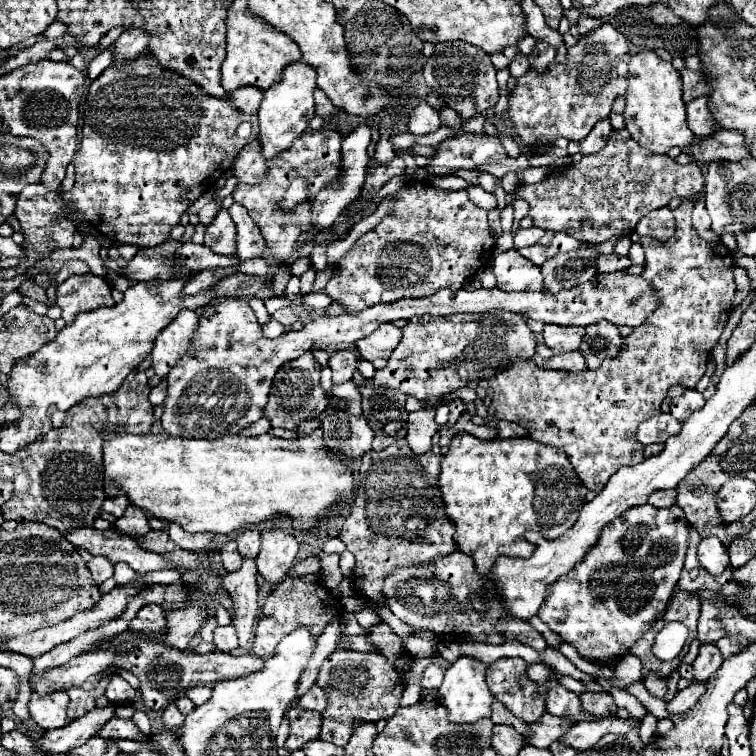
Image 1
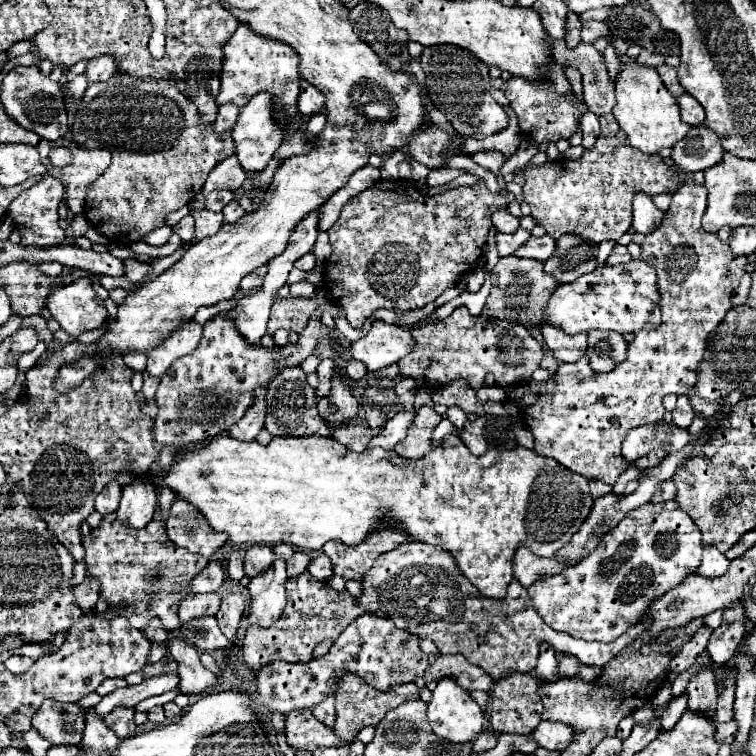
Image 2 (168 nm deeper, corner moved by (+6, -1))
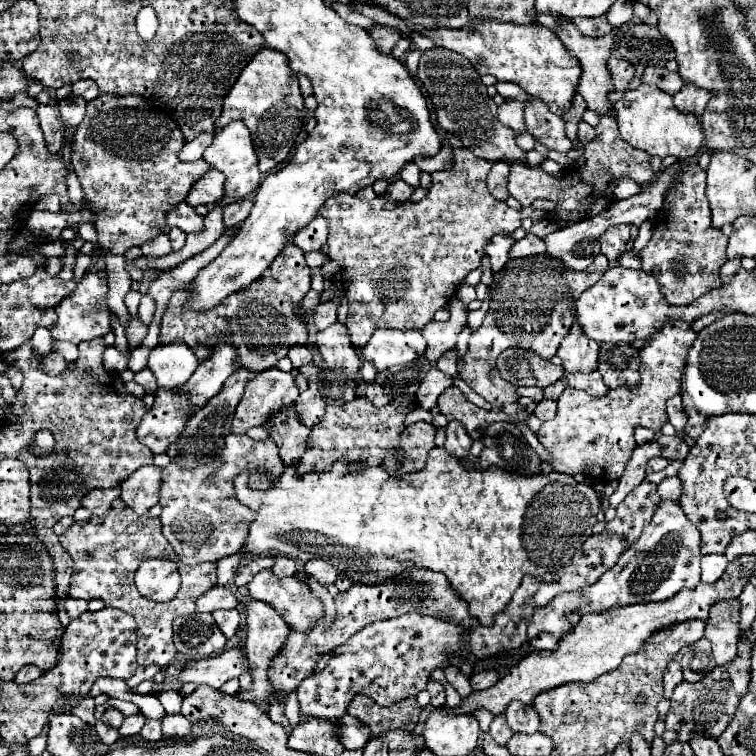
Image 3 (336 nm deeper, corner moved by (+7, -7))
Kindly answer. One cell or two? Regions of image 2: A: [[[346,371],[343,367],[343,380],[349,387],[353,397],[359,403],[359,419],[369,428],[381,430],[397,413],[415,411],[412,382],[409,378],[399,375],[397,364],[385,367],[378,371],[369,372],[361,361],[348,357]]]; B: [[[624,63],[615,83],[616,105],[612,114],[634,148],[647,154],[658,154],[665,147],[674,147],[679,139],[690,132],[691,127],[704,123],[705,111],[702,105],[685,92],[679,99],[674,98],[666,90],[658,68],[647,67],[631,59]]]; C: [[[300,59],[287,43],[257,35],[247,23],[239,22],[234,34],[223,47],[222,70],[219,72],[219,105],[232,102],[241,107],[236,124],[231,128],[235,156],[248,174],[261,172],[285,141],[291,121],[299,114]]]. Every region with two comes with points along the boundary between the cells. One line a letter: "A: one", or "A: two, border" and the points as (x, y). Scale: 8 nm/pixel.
A: two, border (369, 372), (356, 379), (343, 375)
B: two, border (677, 99), (680, 118), (691, 126)
C: two, border (241, 107), (256, 92), (267, 90), (273, 96), (275, 119), (286, 130)

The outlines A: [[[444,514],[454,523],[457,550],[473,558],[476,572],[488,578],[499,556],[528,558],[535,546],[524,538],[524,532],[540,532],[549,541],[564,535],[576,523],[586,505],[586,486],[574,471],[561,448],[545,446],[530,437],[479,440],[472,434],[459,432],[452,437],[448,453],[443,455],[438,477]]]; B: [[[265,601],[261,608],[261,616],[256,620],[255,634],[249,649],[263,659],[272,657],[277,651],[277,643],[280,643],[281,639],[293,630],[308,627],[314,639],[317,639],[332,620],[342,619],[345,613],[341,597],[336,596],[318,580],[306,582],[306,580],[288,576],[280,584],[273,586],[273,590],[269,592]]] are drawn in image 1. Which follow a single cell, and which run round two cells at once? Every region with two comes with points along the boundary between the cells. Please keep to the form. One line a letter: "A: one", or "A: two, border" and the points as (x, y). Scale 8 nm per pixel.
A: one
B: one

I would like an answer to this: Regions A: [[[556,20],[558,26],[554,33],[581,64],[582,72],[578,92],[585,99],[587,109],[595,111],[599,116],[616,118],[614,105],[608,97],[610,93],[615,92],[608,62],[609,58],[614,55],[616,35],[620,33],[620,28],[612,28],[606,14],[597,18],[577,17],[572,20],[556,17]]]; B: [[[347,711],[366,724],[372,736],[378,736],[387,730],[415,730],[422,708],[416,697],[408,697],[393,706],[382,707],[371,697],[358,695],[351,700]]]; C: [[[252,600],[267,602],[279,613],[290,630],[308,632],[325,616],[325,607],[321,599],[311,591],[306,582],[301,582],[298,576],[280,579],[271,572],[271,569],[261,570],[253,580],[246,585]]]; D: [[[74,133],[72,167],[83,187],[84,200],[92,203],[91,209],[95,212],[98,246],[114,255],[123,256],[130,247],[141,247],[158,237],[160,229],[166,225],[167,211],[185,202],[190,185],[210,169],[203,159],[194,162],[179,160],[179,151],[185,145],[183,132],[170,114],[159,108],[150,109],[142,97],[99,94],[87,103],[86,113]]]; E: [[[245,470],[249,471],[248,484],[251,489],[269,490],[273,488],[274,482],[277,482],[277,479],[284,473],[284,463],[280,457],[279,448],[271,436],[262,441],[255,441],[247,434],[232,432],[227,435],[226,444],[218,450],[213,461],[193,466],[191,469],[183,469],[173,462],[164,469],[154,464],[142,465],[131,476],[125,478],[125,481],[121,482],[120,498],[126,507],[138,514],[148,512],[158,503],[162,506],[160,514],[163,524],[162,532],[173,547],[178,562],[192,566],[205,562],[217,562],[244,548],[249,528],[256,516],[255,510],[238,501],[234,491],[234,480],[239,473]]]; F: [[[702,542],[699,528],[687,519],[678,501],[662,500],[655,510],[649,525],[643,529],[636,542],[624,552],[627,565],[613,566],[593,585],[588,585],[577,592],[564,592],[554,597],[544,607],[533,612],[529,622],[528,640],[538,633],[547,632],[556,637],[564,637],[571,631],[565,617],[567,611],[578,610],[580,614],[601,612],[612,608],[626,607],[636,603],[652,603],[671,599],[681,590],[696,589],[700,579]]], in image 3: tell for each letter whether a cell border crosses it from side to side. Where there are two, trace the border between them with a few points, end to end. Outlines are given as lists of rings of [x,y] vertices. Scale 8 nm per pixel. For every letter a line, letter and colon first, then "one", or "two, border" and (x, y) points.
A: two, border (572, 20), (572, 24), (580, 32), (588, 36), (601, 36), (612, 29)
B: one
C: one
D: one
E: two, border (163, 469), (161, 471), (158, 502)
F: one

